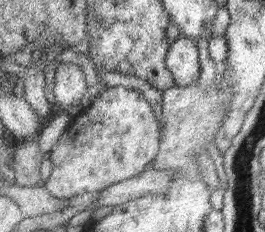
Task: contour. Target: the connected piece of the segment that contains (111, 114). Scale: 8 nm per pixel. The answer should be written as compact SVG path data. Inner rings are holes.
M123 86L105 88L95 103L72 117L69 126L52 146L49 159L53 170L44 185L55 197L71 201L87 191L106 189L149 169L147 165L158 156L161 142L162 131L157 113L153 111L153 105L143 99L141 91Z

